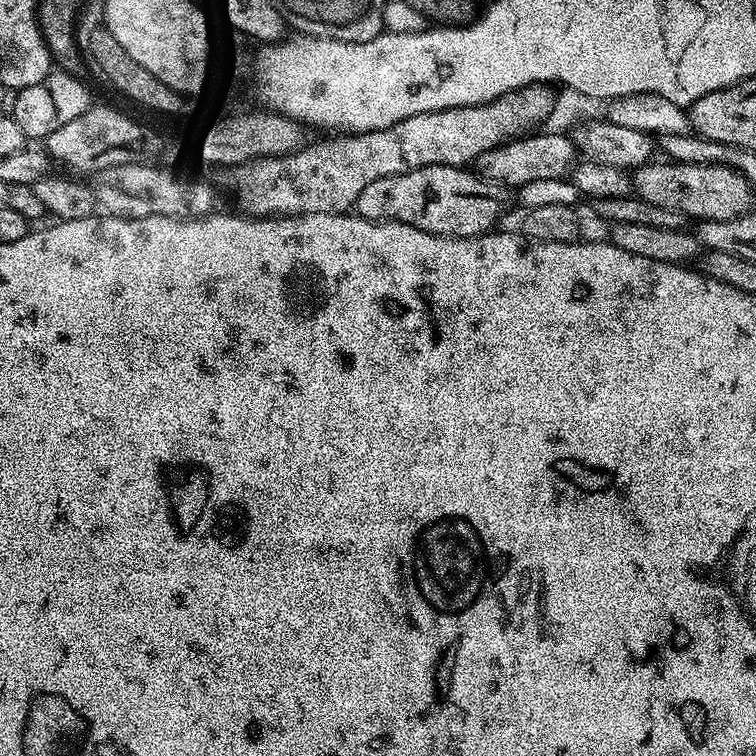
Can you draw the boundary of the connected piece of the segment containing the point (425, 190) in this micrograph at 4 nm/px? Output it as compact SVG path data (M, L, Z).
M430 165L410 174L378 178L358 194L355 211L364 220L396 220L435 236L471 238L491 233L508 208L509 189L477 176L467 167Z

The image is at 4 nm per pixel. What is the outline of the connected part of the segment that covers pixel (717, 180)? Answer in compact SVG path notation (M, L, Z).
M649 162L631 173L632 192L650 206L662 206L662 210L674 210L693 221L729 220L745 216L753 211L753 184L729 164L678 164Z

